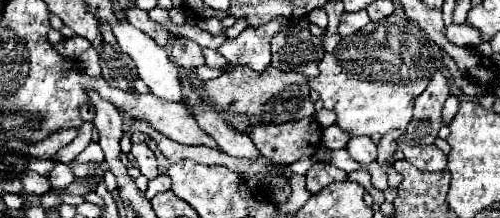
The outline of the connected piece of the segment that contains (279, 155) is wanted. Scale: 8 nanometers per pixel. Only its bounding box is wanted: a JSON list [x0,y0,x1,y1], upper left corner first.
[251,118,321,164]

